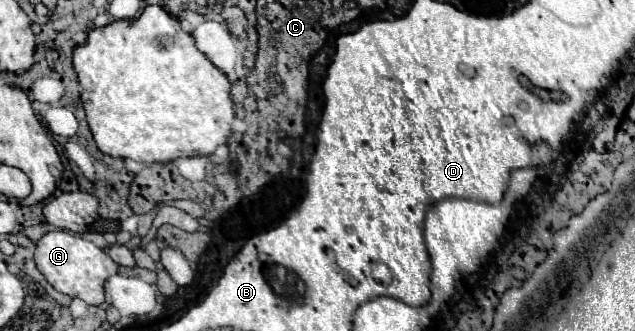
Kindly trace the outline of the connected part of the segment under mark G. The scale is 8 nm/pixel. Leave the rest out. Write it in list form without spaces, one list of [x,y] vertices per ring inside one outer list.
[[[53,230],[47,232],[39,242],[35,250],[35,264],[39,272],[45,276],[45,280],[61,294],[67,294],[71,298],[81,298],[91,306],[101,306],[105,302],[103,284],[109,276],[113,276],[119,266],[107,256],[105,250],[97,248],[93,242],[83,240],[77,234]]]

